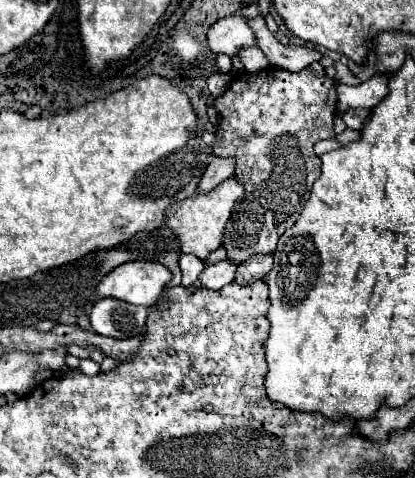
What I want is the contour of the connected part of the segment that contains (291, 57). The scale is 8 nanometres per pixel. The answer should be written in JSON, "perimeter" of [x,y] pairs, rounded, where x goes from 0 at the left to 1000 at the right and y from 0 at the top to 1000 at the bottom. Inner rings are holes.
{"perimeter":[[[629,33],[605,38],[600,42],[600,54],[610,59],[610,67],[619,75],[624,100],[639,109],[639,117],[648,121],[648,134],[663,138],[663,142],[682,142],[682,146],[696,146],[696,151],[720,151],[720,134],[745,138],[754,126],[764,126],[759,105],[735,105],[735,109],[749,109],[749,113],[735,113],[725,105],[725,96],[711,96],[711,92],[682,96],[648,67],[648,59],[639,50],[639,38],[629,38]]]}

